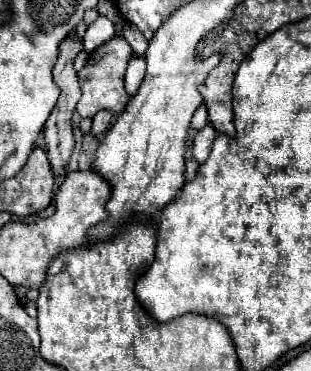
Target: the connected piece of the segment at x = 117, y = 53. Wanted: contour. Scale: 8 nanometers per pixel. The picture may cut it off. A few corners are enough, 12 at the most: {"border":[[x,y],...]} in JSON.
{"border":[[113,37],[79,71],[81,119],[115,115],[129,97],[123,75],[133,51]]}

